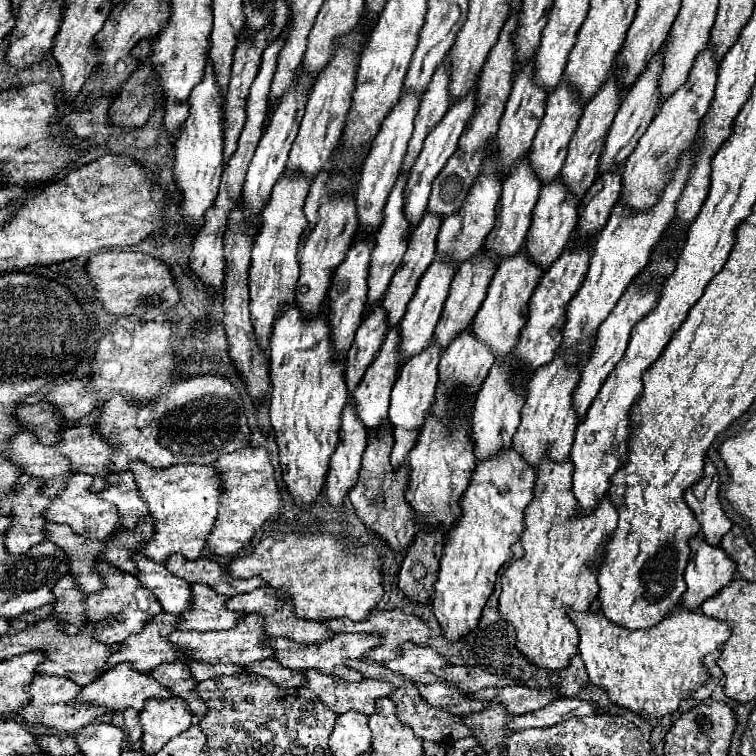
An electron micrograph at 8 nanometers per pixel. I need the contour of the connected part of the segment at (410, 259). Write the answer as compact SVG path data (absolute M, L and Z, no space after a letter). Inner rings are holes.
M425 214L423 220L419 222L419 226L411 232L409 236L409 246L407 246L407 252L405 252L405 258L401 262L401 266L397 268L391 284L389 284L389 290L381 302L381 306L385 306L385 310L389 310L389 328L395 328L403 314L405 314L405 306L407 302L413 298L415 290L417 290L417 284L421 280L421 276L425 274L425 270L431 266L431 262L435 260L435 242L437 242L437 232L439 232L439 226L441 226L441 218L435 216L435 214Z

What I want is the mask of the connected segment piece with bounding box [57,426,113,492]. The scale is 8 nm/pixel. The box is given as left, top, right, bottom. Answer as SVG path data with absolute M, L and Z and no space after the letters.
M69 426L63 428L61 442L57 450L69 460L71 472L91 474L93 484L90 490L99 492L105 486L105 478L109 476L107 464L113 452L113 446L107 446L105 440L91 426Z

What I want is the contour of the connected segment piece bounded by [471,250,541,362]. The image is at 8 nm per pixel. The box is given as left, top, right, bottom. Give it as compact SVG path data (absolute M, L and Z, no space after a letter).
M525 250L517 252L517 256L513 258L505 258L495 276L489 282L489 290L487 290L487 298L483 300L475 320L473 320L473 332L477 332L479 340L483 340L491 350L495 360L499 362L501 358L505 358L505 354L509 354L509 350L515 348L521 326L525 326L525 318L529 312L529 298L537 286L541 278L541 268L535 266L529 256L525 256Z

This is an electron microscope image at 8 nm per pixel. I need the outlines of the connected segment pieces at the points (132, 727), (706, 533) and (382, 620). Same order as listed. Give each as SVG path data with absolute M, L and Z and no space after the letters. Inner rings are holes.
M125 710L123 712L123 718L125 718L125 734L127 734L127 744L133 746L141 740L141 734L143 734L143 728L139 724L139 712L137 710Z
M707 460L705 464L705 476L711 478L711 484L707 488L705 500L699 504L699 512L695 512L695 496L693 496L693 488L689 488L683 498L687 502L687 506L691 508L691 512L695 514L697 522L701 524L701 534L703 540L709 546L717 546L721 542L721 538L725 536L725 532L731 530L731 520L727 518L727 514L721 508L721 500L719 500L719 476L717 470L713 466L711 460Z
M373 610L369 614L369 618L365 618L363 622L351 622L347 618L337 618L337 620L329 620L325 622L333 632L365 632L365 634L379 634L381 636L381 644L375 646L373 650L369 650L369 654L365 654L363 660L377 660L377 662L385 662L385 660L393 660L401 654L401 644L403 642L413 642L417 646L423 646L429 642L429 626L411 616L411 614L405 614L401 610L387 610L387 612L379 612L379 610Z

